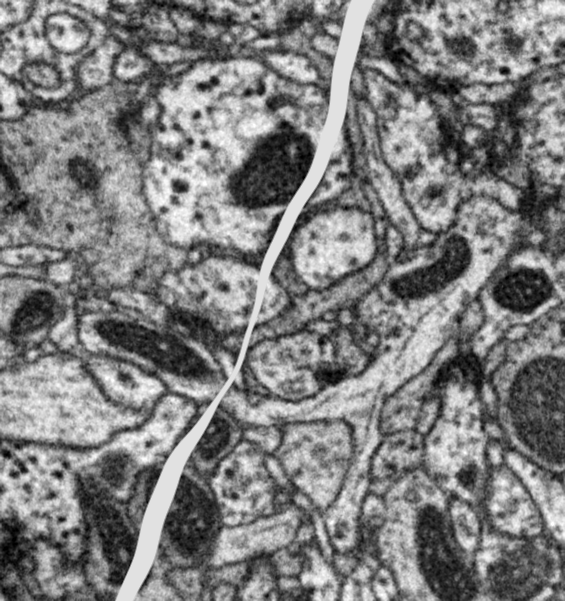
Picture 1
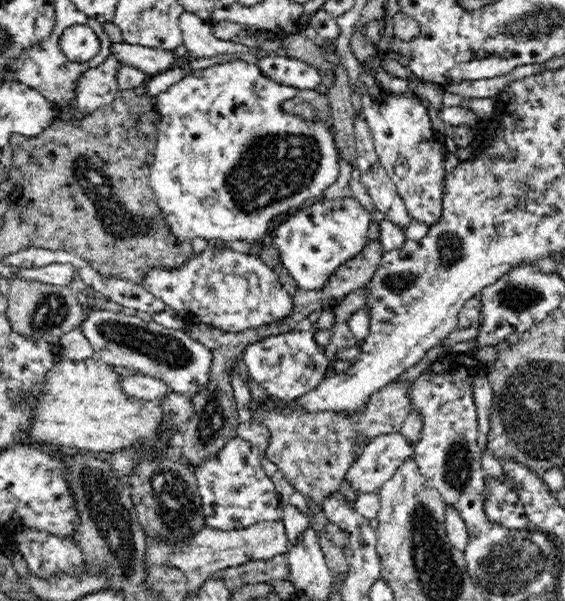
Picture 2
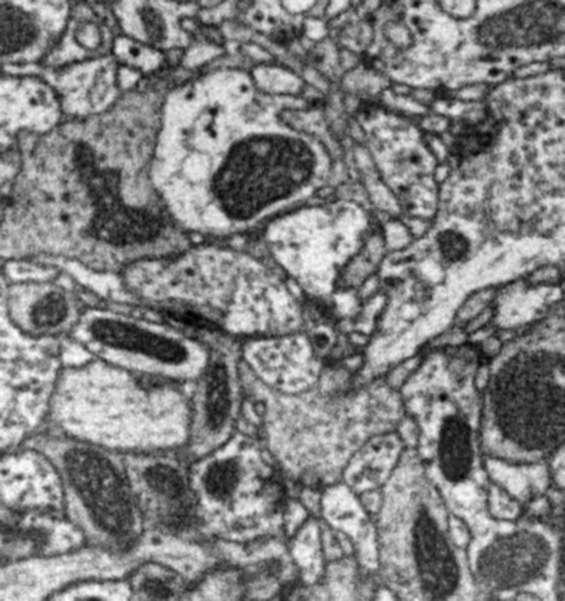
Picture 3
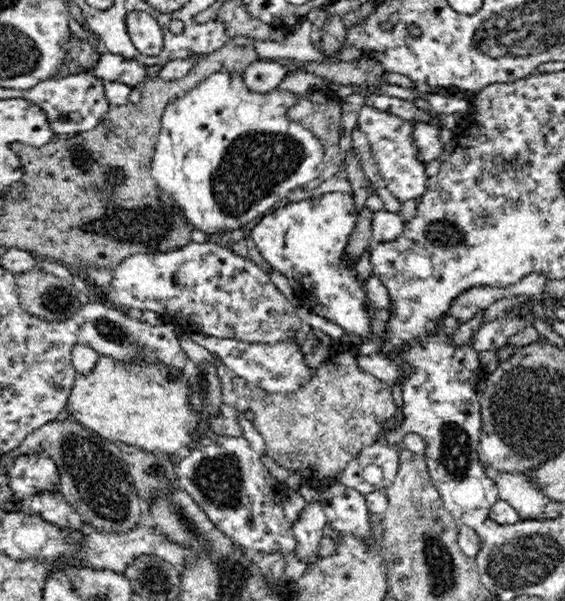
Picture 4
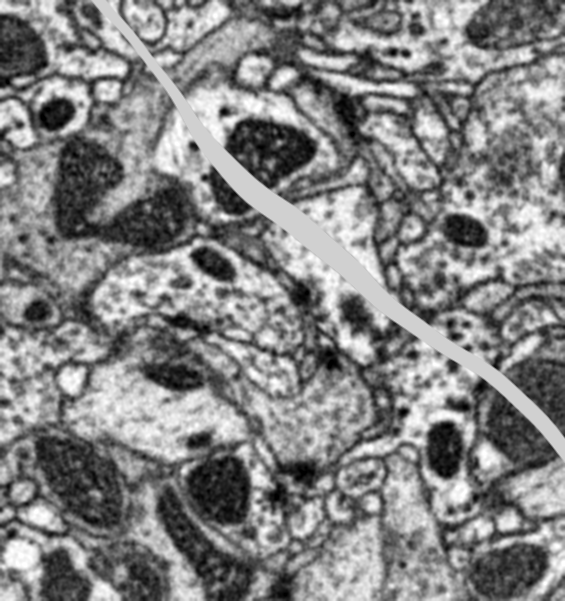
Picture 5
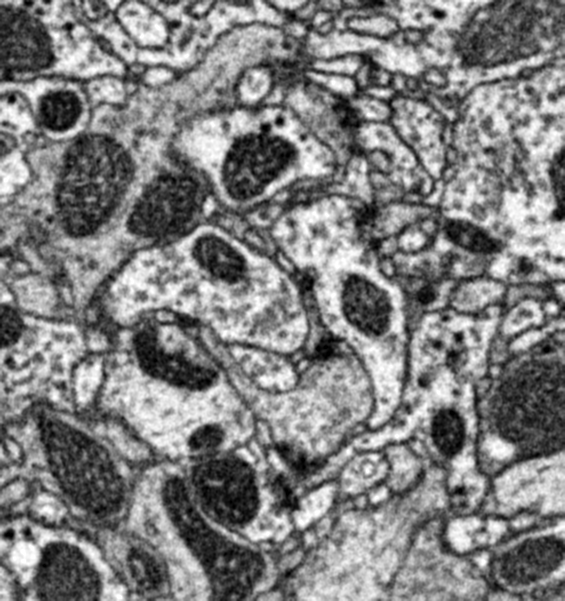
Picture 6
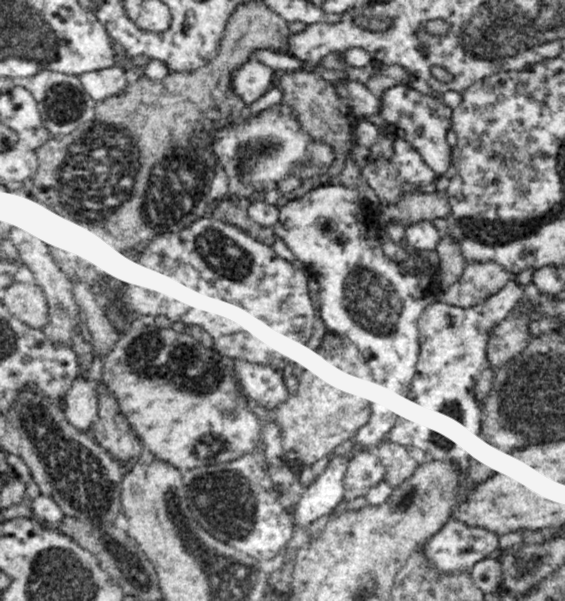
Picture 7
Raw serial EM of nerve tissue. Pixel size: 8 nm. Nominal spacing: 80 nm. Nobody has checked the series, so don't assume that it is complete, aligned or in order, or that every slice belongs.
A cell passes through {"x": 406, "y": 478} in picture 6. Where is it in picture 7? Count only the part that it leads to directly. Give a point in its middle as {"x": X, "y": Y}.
{"x": 399, "y": 465}

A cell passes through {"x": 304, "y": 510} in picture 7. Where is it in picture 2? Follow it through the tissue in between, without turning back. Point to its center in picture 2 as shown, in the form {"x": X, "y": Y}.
{"x": 309, "y": 574}

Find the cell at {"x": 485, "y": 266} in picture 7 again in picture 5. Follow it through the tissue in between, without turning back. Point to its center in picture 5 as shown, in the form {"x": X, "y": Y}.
{"x": 483, "y": 301}

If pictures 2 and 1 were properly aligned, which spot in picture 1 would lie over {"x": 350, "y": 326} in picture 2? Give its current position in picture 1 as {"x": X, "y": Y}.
{"x": 362, "y": 331}

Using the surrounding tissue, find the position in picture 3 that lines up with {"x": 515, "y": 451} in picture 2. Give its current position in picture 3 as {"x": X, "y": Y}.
{"x": 511, "y": 441}

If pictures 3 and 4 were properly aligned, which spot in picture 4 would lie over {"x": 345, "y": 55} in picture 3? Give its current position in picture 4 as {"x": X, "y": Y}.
{"x": 353, "y": 45}

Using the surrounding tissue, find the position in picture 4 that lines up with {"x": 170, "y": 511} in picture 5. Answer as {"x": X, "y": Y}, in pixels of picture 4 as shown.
{"x": 175, "y": 502}

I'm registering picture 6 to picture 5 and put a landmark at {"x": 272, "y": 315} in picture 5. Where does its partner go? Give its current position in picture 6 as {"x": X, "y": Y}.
{"x": 274, "y": 309}

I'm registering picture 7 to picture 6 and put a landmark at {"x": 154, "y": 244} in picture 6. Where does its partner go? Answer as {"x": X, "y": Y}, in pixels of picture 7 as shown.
{"x": 157, "y": 237}

